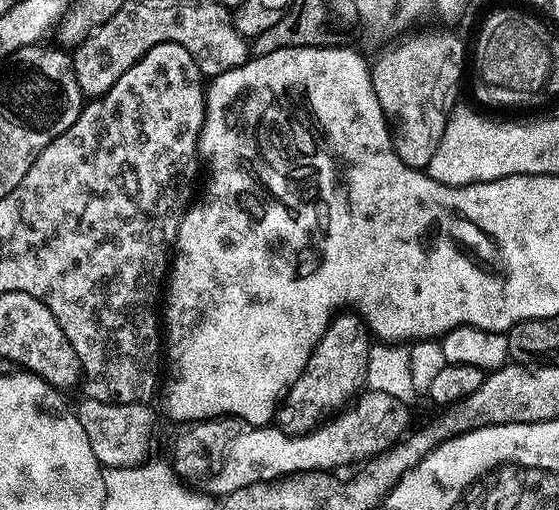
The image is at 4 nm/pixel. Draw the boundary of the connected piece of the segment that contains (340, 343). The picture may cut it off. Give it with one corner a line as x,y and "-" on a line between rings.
357,314
336,316
310,356
306,371
281,401
276,413
277,427
289,436
304,436
318,428
329,412
341,413
363,391
371,343
371,333

